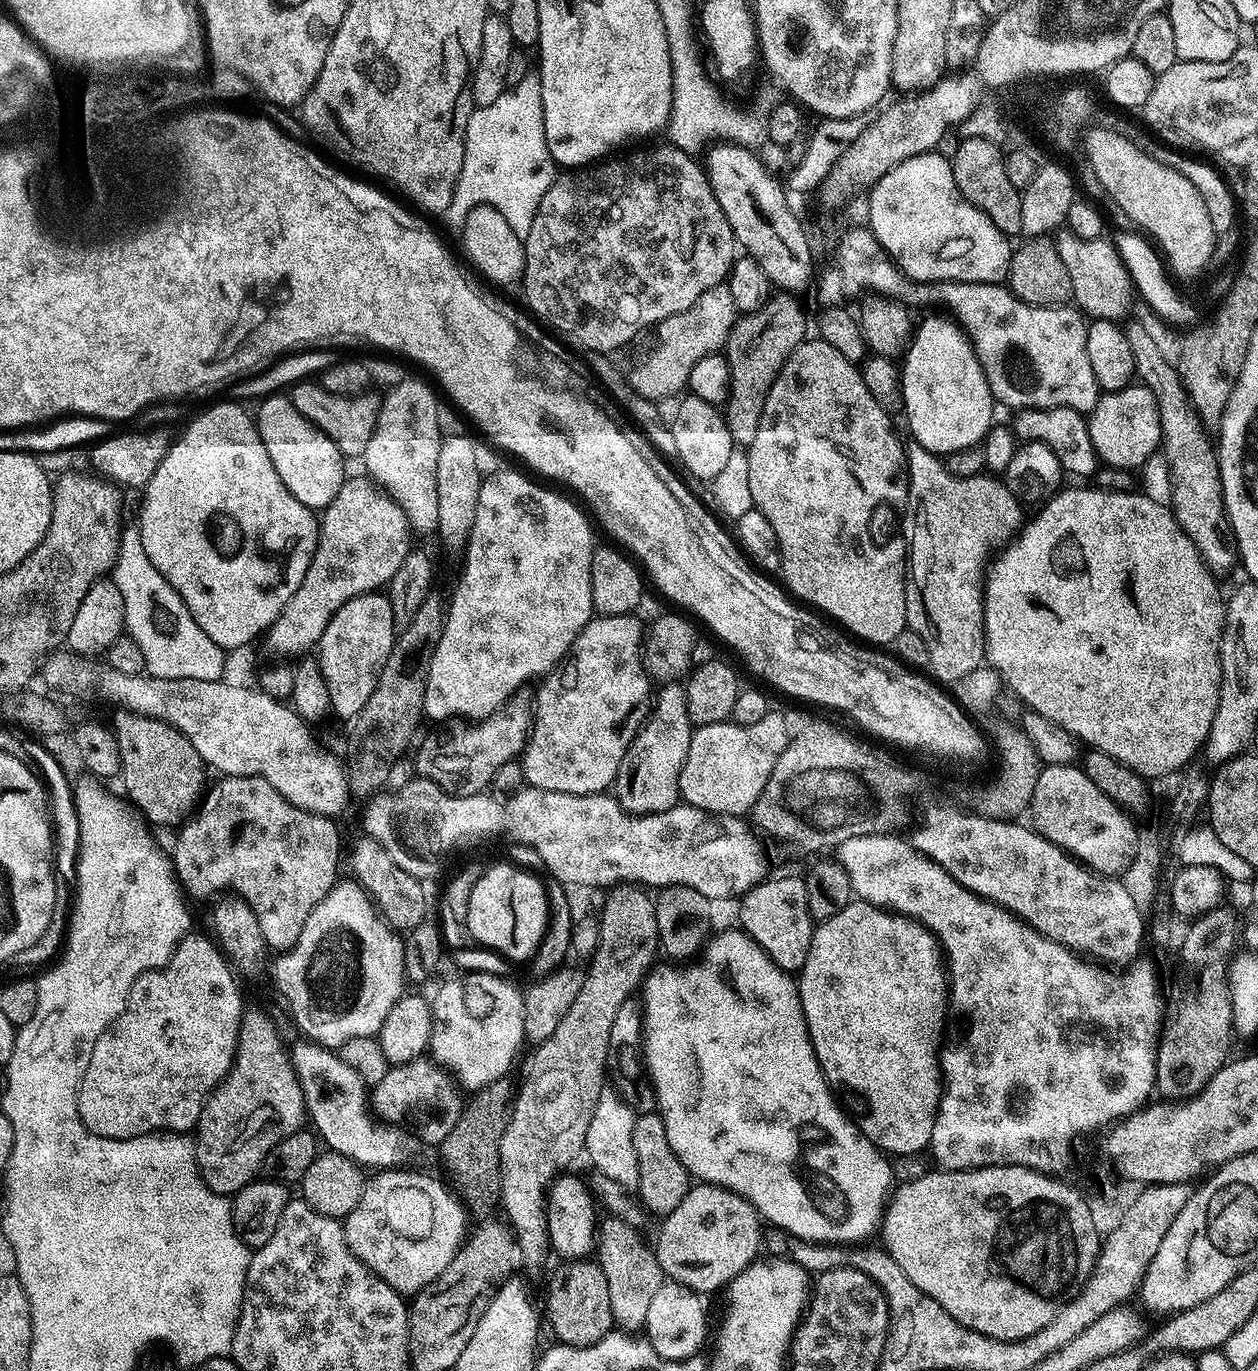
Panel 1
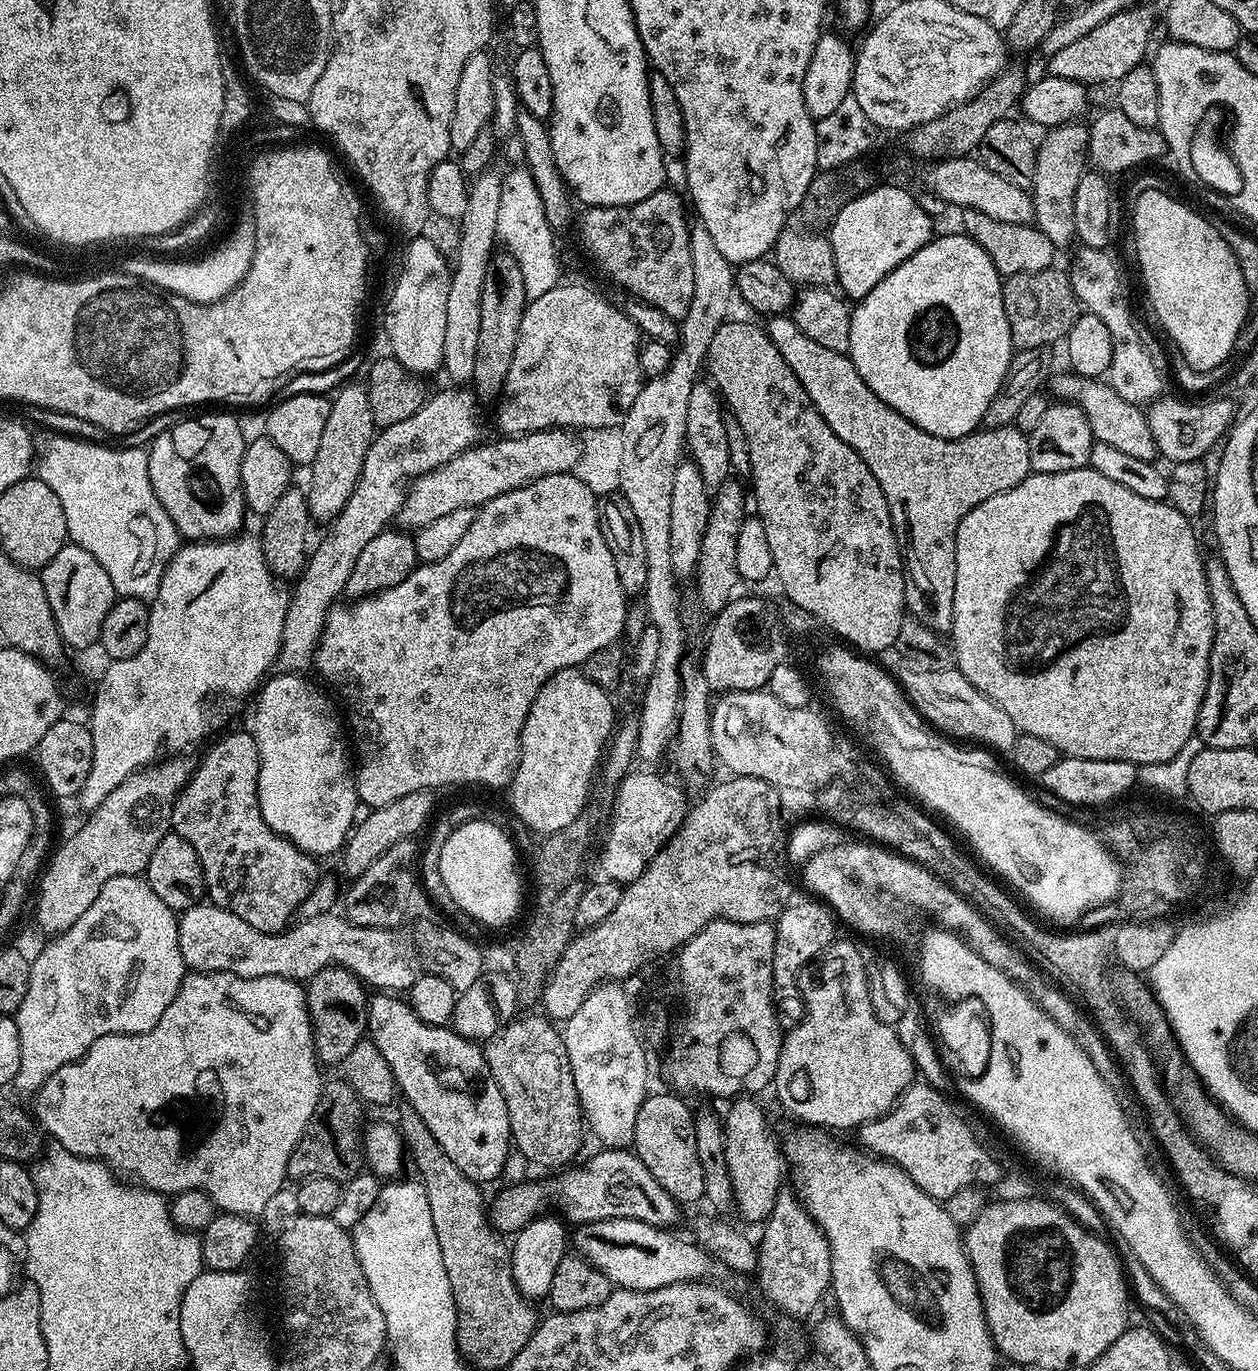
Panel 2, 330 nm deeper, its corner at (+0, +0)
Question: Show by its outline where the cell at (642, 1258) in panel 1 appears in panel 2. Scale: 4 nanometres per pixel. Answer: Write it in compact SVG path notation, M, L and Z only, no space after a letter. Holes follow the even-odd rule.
M521 1015L509 1024L503 1025L500 1031L486 1041L482 1055L488 1063L492 1077L502 1090L515 1151L517 1148L530 1163L541 1164L544 1168L560 1170L571 1165L575 1161L572 1159L580 1152L580 1139L586 1136L586 1125L580 1110L580 1099L574 1086L574 1074L570 1070L570 1058L566 1054L561 1029L543 1015Z

